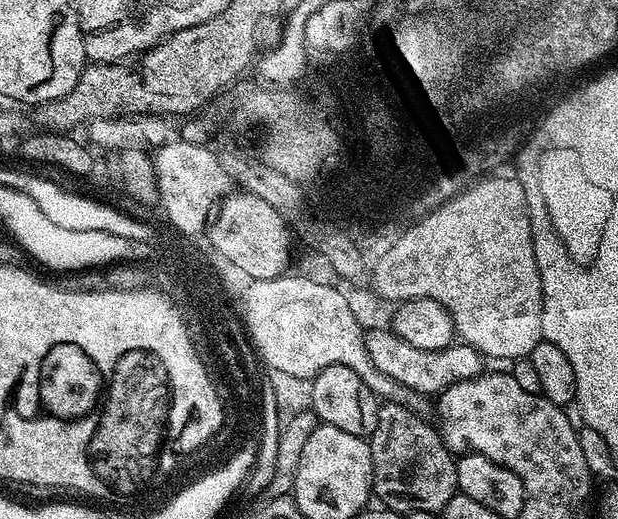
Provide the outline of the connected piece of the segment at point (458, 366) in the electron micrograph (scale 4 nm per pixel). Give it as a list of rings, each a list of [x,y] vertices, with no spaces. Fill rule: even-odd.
[[[391,328],[366,331],[363,343],[365,352],[369,352],[369,360],[373,360],[377,372],[397,380],[397,384],[405,384],[405,388],[409,388],[414,394],[438,396],[453,384],[476,378],[485,370],[484,355],[466,344],[452,344],[440,350],[413,348],[413,344],[405,344],[405,340],[401,340],[401,336],[397,336]]]

